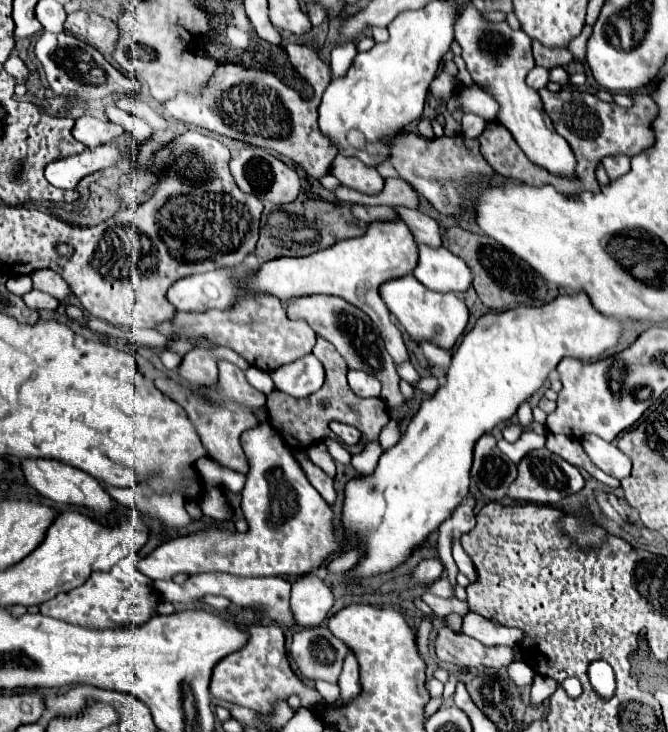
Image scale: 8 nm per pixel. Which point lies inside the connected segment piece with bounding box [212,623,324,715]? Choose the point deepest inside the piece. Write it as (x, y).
(260, 672)

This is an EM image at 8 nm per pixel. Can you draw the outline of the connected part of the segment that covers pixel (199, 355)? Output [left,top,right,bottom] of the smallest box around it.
[178,347,248,387]

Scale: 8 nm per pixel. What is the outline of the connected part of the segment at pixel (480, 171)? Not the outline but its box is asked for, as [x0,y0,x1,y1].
[390,133,494,215]

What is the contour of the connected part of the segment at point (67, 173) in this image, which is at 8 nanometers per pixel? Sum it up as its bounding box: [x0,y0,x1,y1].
[46,144,122,189]

